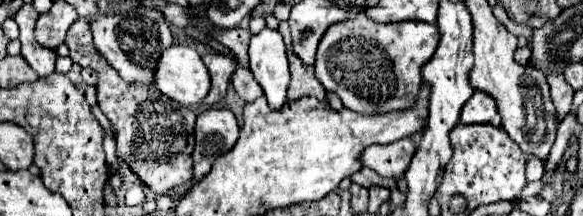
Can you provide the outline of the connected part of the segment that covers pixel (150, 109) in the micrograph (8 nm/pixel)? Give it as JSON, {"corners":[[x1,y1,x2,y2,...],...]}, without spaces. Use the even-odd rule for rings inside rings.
{"corners":[[78,19,68,35,66,45,70,49,70,59,82,67,92,67,98,75,96,99,102,113,110,119,116,135,116,157,130,165,132,173,154,193,168,195,174,187,192,181,192,151,194,151,194,123,196,115,166,99,156,87,146,87,144,83,126,83,114,67,96,51,92,43,92,31,86,19]]}

